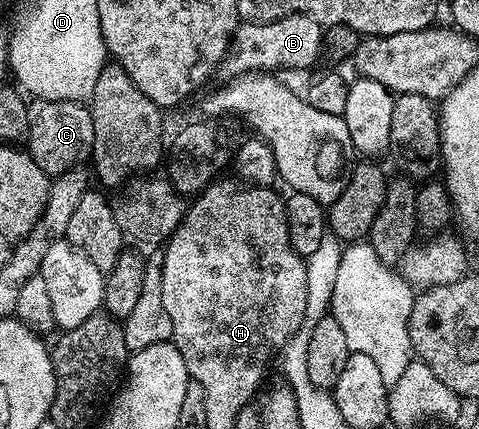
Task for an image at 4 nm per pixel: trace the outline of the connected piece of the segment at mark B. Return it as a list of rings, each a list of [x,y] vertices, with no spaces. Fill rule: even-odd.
[[[286,16],[272,24],[240,23],[239,31],[231,43],[231,51],[225,61],[226,67],[236,68],[239,74],[251,74],[256,70],[279,70],[275,68],[311,68],[324,51],[324,29],[308,16]]]

